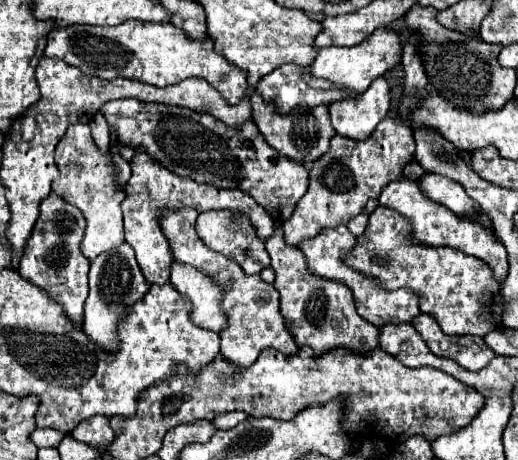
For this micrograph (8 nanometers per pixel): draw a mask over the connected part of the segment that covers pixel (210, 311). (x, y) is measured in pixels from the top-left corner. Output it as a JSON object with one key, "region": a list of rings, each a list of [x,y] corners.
{"region":[[[174,263],[170,273],[170,283],[192,301],[192,321],[204,329],[220,333],[226,325],[224,313],[220,309],[222,289],[220,285],[208,277],[206,273],[198,271],[192,265]]]}

